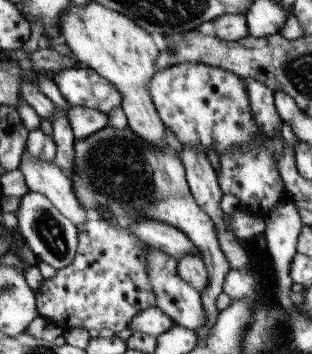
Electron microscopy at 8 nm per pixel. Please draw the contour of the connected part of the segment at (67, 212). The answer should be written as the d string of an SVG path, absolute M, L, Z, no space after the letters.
M24 151L18 168L24 175L29 191L47 197L76 227L88 221L92 213L80 205L70 178L53 161L48 163L42 159L34 159Z

